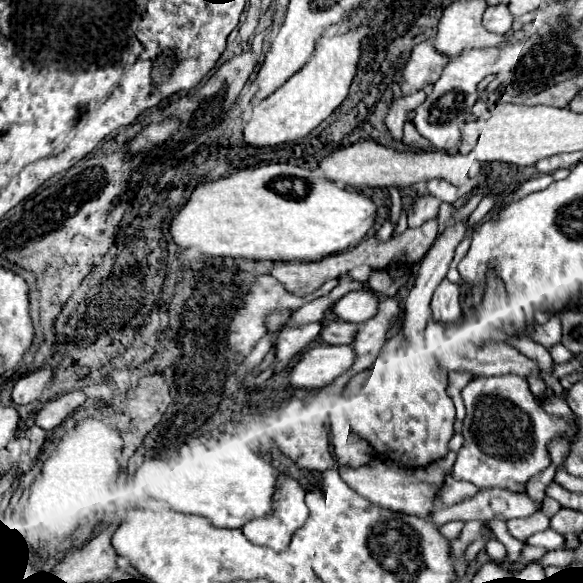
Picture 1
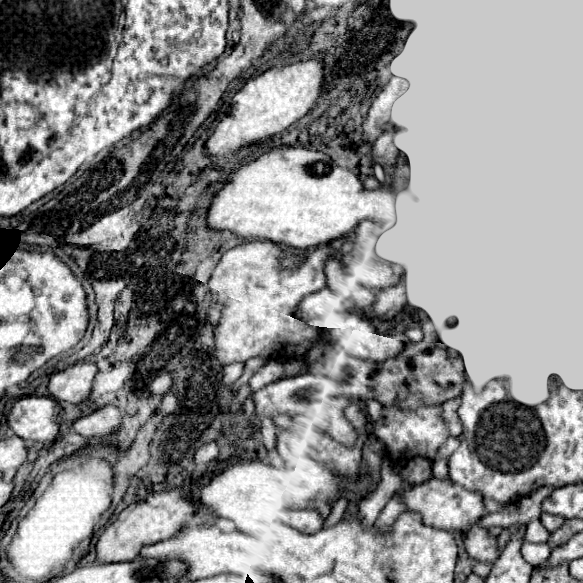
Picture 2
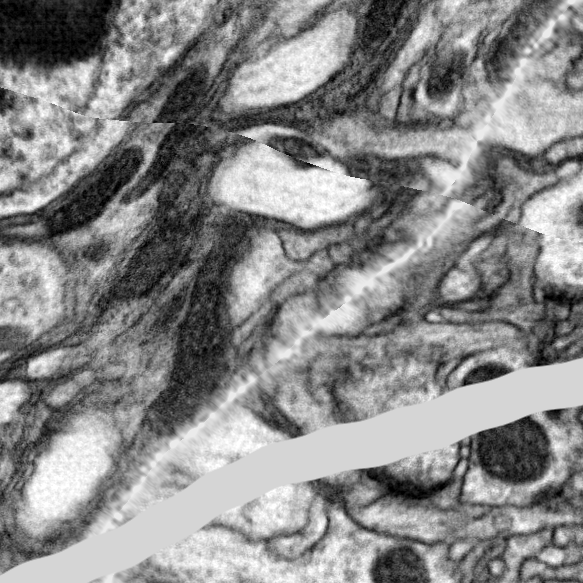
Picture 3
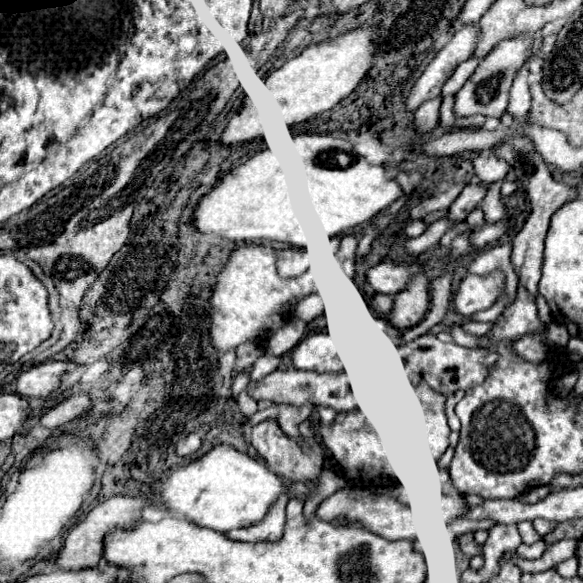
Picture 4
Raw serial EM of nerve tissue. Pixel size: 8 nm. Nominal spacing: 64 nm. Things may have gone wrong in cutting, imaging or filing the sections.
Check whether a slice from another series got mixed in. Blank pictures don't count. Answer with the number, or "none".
none

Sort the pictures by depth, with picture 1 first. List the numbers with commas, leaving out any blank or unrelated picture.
1, 3, 4, 2

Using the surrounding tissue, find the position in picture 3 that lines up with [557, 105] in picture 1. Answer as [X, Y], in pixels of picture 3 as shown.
[550, 76]

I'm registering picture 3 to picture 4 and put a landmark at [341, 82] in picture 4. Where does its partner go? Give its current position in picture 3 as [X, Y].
[309, 77]

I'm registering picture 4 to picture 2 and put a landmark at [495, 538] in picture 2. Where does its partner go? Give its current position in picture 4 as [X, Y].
[486, 540]

